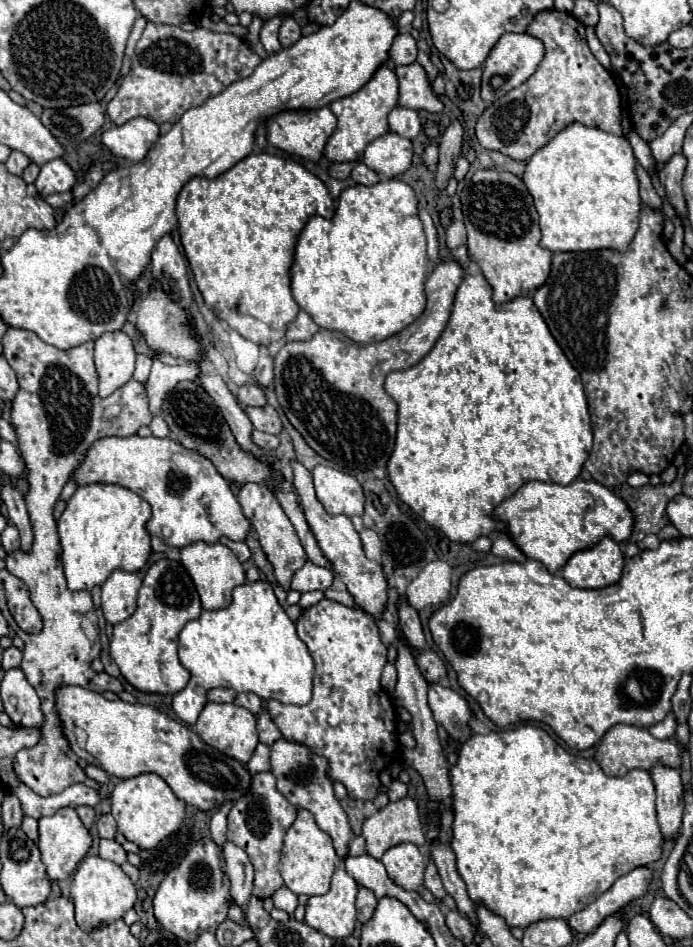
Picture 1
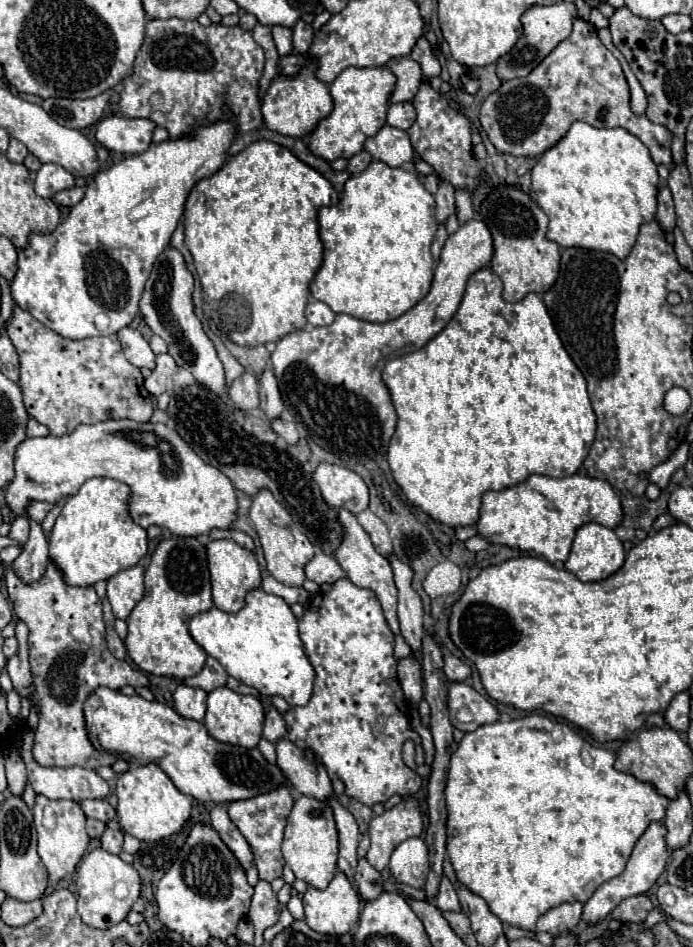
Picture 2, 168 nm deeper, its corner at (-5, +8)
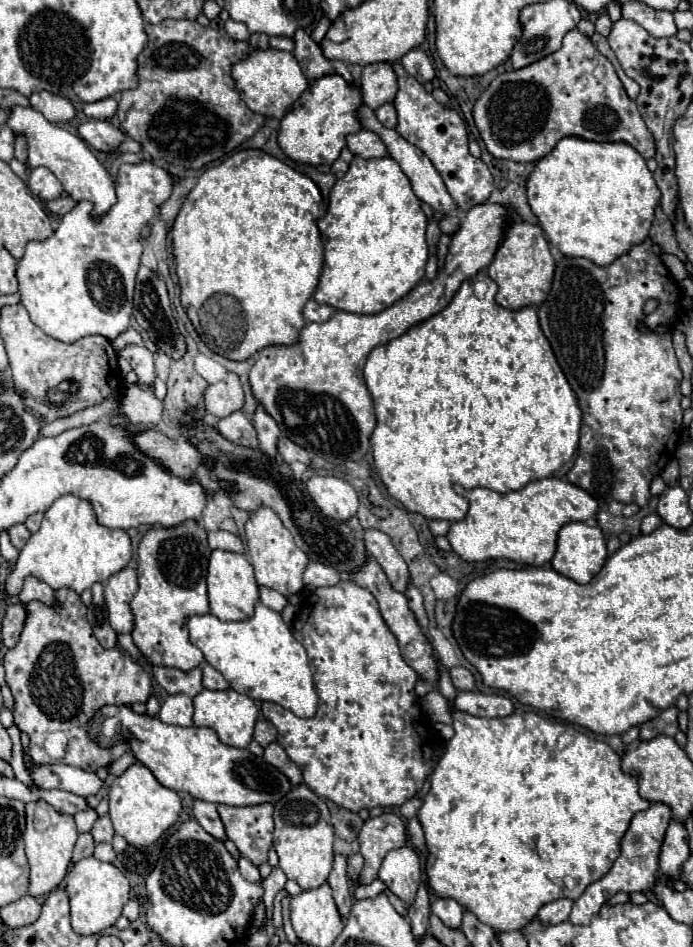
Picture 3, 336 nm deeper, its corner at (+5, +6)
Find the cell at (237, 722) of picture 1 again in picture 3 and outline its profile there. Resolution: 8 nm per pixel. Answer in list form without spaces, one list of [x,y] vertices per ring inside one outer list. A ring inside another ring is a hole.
[[[203,689],[199,695],[193,697],[195,703],[195,713],[193,713],[193,723],[197,727],[211,727],[215,729],[217,737],[221,743],[231,745],[231,747],[249,747],[251,739],[253,739],[253,729],[255,729],[255,721],[257,721],[257,707],[255,703],[247,697],[241,695],[233,689],[227,691],[211,691],[211,689]]]

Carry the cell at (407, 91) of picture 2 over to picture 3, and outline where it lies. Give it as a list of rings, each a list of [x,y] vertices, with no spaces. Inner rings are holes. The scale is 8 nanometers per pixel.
[[[371,63],[361,75],[363,103],[369,109],[379,109],[383,103],[393,103],[397,95],[397,75],[391,63]]]

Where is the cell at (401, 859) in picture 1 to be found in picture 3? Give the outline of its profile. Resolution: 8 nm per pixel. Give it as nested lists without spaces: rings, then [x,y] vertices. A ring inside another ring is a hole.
[[[403,845],[399,849],[393,849],[385,855],[381,869],[379,869],[379,879],[405,903],[413,903],[417,885],[421,881],[421,857],[419,853]]]

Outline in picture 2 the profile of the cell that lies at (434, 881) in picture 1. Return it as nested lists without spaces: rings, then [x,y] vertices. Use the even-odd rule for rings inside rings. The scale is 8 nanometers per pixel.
[[[443,877],[441,879],[441,887],[439,887],[439,893],[435,897],[435,907],[441,909],[441,911],[461,911],[461,905],[459,905],[459,897],[457,897],[457,891],[455,891],[455,885]]]

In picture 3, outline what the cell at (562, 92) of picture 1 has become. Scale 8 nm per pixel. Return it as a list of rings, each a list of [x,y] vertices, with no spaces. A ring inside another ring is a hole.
[[[579,29],[565,35],[559,51],[523,69],[497,75],[475,101],[473,119],[489,153],[517,163],[541,159],[567,135],[591,141],[625,141],[645,159],[655,157],[655,139],[627,97],[611,61]]]

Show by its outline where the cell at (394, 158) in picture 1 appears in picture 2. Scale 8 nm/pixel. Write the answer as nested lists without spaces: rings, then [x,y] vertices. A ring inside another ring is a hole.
[[[383,125],[381,131],[365,141],[365,151],[371,153],[373,159],[387,163],[389,167],[401,167],[403,163],[413,159],[413,147],[407,131],[395,129],[391,125]]]

